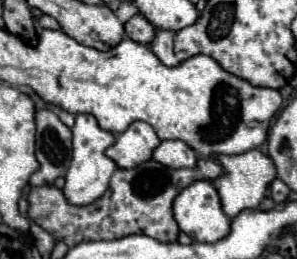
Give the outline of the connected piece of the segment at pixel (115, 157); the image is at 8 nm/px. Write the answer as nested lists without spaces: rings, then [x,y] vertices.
[[[134,121],[124,133],[116,137],[116,143],[106,149],[106,155],[120,167],[132,169],[152,157],[154,147],[160,143],[154,129],[144,121]]]

